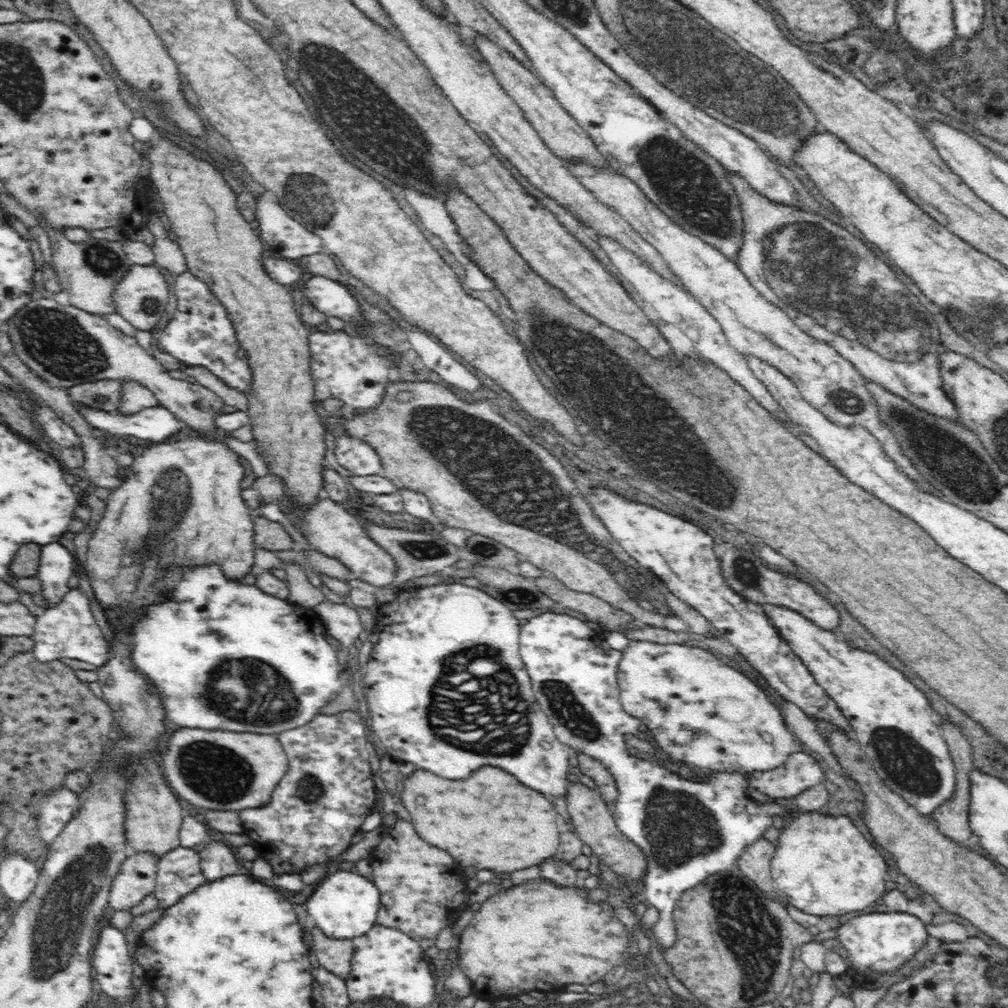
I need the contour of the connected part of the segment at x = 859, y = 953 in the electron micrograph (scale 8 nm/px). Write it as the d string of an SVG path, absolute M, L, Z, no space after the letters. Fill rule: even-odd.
M876 912L852 918L836 930L834 940L838 940L846 952L848 970L844 974L852 976L854 988L870 988L868 980L878 978L882 972L894 972L912 960L924 946L926 936L926 924L918 916L910 916L908 912Z

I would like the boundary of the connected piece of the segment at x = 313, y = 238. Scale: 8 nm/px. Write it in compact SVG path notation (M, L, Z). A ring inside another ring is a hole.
M270 192L262 196L256 204L260 238L262 242L278 250L282 258L298 260L302 256L314 256L324 252L322 238L304 228L304 224L298 224L294 218L290 218L284 212L282 204L270 196Z

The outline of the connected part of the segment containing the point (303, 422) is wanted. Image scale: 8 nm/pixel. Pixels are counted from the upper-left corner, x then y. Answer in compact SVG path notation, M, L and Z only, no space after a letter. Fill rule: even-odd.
M162 140L158 146L150 148L148 160L152 162L150 180L152 180L152 184L156 186L158 196L160 196L160 198L156 200L156 208L158 208L160 214L166 218L168 230L172 230L172 232L176 234L176 244L178 244L180 250L184 252L188 272L194 274L194 276L198 276L202 282L206 282L206 284L208 284L208 290L210 290L210 292L222 302L222 306L228 310L230 318L234 320L236 340L238 340L240 348L246 350L246 362L248 362L248 366L250 366L250 370L252 370L252 392L248 394L248 418L250 418L250 428L252 428L252 432L254 432L254 446L256 446L258 452L264 452L264 454L262 454L262 462L266 464L268 472L270 472L272 476L276 476L276 478L282 482L284 496L286 496L286 492L290 492L290 496L294 496L294 498L296 498L298 502L302 502L302 504L316 504L316 500L318 500L318 496L320 496L320 490L324 488L324 476L322 476L322 472L324 472L324 468L326 468L328 464L326 464L326 460L324 460L324 458L326 458L326 444L324 444L324 442L326 442L326 438L324 438L324 436L326 436L326 428L320 424L316 406L312 404L312 402L314 402L314 382L312 382L312 374L310 374L310 366L308 366L310 352L308 352L308 348L306 348L306 334L310 334L310 330L304 328L304 324L298 322L298 320L282 320L282 318L296 318L296 312L294 312L294 306L292 306L292 296L290 296L290 292L286 290L284 284L274 282L274 280L266 274L266 270L264 270L264 266L262 266L262 260L264 260L264 258L262 258L262 242L260 242L260 238L254 234L254 230L248 226L248 222L244 222L244 218L236 212L236 198L234 198L230 186L226 184L228 180L222 178L222 176L218 174L218 170L214 170L208 162L198 162L198 160L190 158L184 150L172 146L168 140Z

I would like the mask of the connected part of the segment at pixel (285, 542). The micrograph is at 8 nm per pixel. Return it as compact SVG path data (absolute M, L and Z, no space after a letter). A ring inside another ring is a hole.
M262 514L254 516L254 542L256 548L268 550L268 552L288 552L288 550L300 550L298 544L292 542L292 538L286 534L286 528L278 522L272 522L264 518Z

